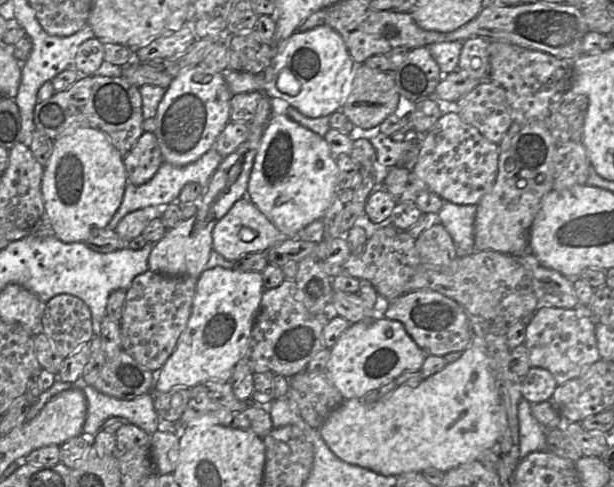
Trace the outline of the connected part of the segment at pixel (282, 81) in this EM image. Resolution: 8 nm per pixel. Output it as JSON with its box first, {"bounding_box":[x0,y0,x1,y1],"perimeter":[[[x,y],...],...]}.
{"bounding_box":[224,25,355,118],"perimeter":[[[320,25],[307,31],[297,31],[288,39],[283,48],[272,58],[270,65],[259,74],[227,69],[224,78],[233,95],[246,92],[262,92],[267,97],[280,98],[301,114],[309,118],[330,116],[342,110],[351,88],[349,84],[355,74],[354,60],[341,35],[327,25]]]}

